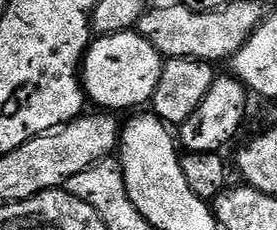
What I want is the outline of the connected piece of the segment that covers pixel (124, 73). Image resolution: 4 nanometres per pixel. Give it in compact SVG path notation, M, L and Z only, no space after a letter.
M136 30L117 32L111 36L100 36L86 49L86 56L82 59L80 69L82 89L86 91L89 103L99 104L102 107L99 109L134 108L130 110L138 110L141 109L138 108L141 104L149 105L153 101L156 82L160 82L163 63L164 58L156 50L156 46L152 46L152 42L145 40Z

